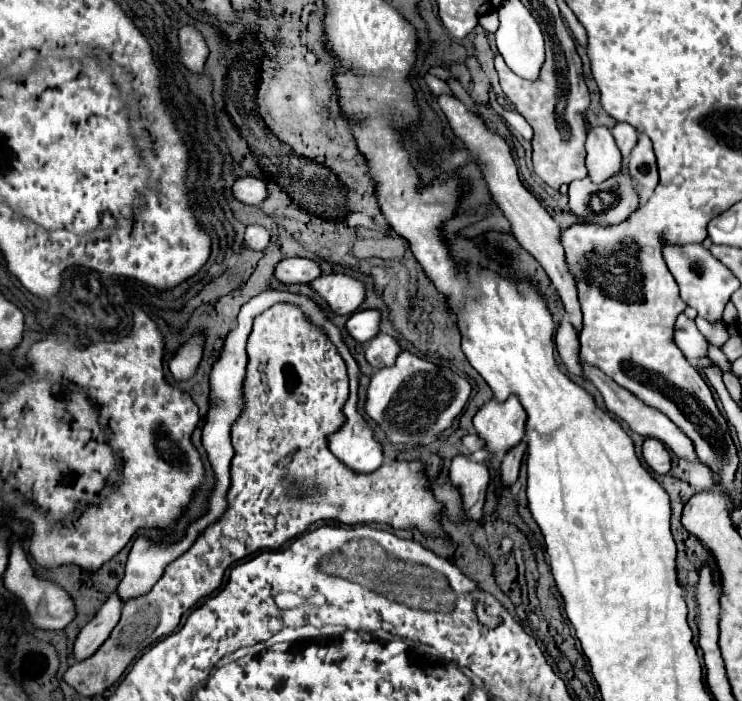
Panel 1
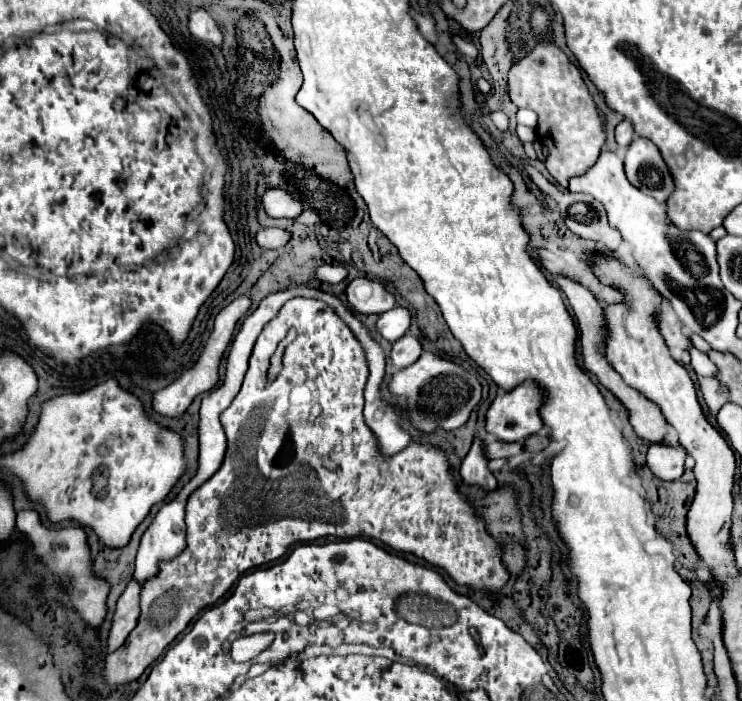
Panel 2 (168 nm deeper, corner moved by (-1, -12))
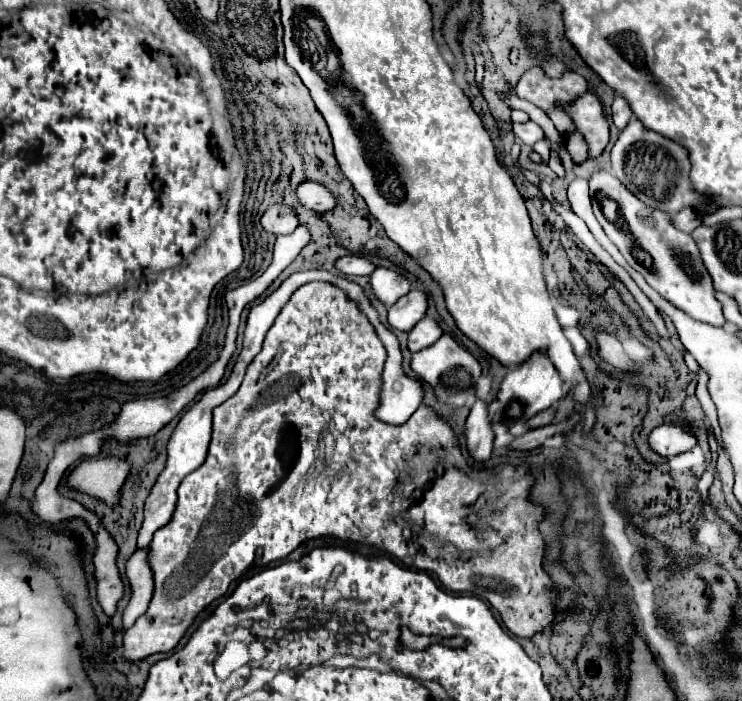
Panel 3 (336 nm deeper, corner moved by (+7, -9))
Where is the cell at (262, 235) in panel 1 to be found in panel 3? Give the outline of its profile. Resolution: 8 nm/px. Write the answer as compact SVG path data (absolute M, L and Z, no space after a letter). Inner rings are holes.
M274 203L262 217L262 227L272 235L288 235L298 227L296 209L288 203Z

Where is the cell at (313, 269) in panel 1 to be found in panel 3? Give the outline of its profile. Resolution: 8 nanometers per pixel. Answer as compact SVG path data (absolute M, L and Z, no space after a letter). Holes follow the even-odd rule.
M348 255L336 261L336 267L344 275L372 275L376 265L368 257L358 257L358 255Z

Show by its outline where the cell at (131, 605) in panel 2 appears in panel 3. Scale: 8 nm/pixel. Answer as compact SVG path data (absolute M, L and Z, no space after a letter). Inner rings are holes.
M148 547L138 549L126 565L128 581L132 585L132 599L124 611L124 629L132 627L142 617L152 601L152 569L148 565Z

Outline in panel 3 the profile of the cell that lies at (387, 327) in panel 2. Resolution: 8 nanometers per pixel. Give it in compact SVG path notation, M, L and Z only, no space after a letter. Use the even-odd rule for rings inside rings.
M414 289L388 309L388 321L400 331L410 331L426 315L426 309L428 295L420 289Z

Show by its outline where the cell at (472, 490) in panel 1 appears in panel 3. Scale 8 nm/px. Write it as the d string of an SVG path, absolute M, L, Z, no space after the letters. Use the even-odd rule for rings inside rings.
M476 399L466 419L466 443L468 443L470 455L478 461L486 461L492 453L494 433L490 429L488 409L482 399Z

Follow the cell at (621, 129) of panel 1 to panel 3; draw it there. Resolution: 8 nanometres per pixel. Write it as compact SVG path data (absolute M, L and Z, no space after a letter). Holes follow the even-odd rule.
M616 95L614 103L612 103L612 121L618 129L624 129L628 125L628 121L632 119L632 109L630 105L624 101L624 97Z

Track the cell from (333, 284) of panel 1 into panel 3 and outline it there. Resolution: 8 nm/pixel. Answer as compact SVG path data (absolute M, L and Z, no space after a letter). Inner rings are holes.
M380 267L372 273L370 277L370 287L372 291L376 293L376 297L386 305L394 305L400 297L404 297L412 283L406 275L402 275L400 271L394 271L394 269L386 269L386 267Z

